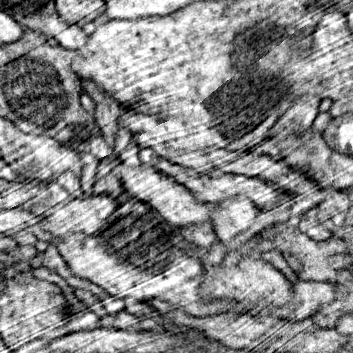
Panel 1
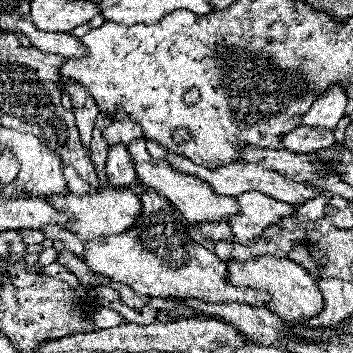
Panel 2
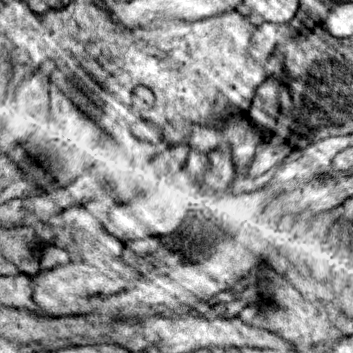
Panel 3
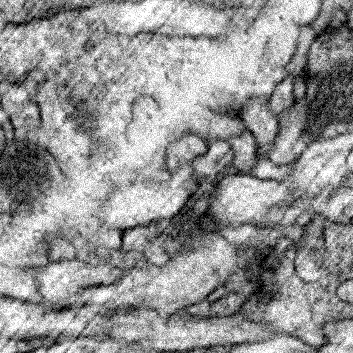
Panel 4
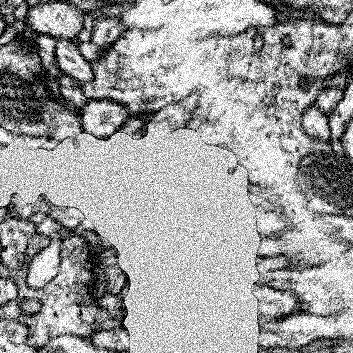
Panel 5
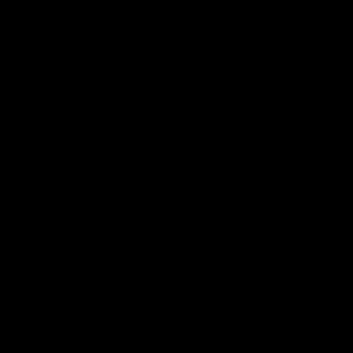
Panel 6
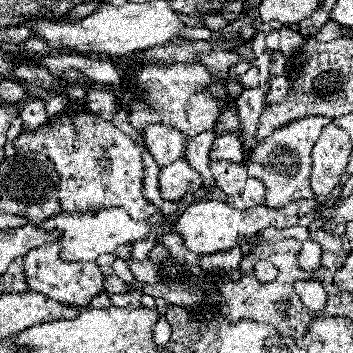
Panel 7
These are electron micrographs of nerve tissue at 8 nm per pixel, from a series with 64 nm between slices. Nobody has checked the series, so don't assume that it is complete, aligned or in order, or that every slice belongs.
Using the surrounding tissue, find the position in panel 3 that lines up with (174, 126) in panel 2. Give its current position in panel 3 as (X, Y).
(159, 125)

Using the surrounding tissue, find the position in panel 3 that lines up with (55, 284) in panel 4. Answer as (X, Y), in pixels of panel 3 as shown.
(48, 291)

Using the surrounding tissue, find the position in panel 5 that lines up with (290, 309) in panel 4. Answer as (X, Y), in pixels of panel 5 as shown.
(58, 310)

